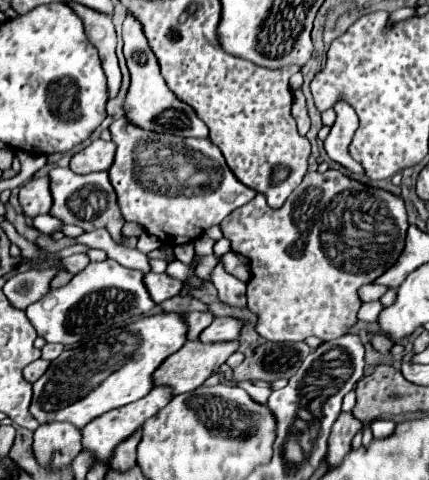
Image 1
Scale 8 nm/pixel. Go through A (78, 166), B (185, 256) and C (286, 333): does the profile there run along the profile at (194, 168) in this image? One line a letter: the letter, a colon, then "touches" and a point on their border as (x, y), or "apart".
A: touches (114, 154)
B: touches (183, 244)
C: touches (237, 208)

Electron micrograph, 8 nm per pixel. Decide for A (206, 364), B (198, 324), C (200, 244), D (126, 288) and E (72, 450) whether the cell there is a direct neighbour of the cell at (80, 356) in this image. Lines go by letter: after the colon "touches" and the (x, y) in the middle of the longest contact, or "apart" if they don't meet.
A: touches (164, 360)
B: touches (187, 327)
C: apart
D: touches (118, 324)
E: touches (63, 421)

